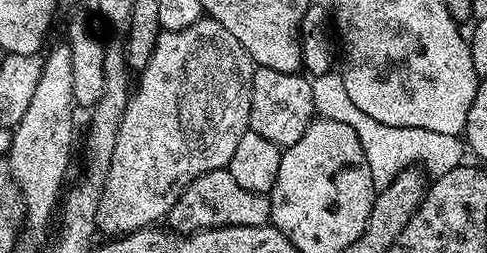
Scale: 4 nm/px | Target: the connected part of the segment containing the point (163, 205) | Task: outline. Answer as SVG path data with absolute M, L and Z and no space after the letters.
M204 16L199 19L197 24L193 24L184 30L163 30L156 37L155 47L149 56L147 66L138 75L139 82L137 78L131 92L131 99L127 101L125 116L121 120L121 128L117 136L117 144L113 148L113 160L109 164L109 172L103 185L101 200L97 204L95 228L100 235L122 236L132 234L135 230L145 230L162 223L159 221L162 218L164 221L170 215L173 204L177 204L177 200L183 195L183 189L194 178L227 167L233 156L233 151L237 149L237 143L241 141L241 136L245 136L245 132L251 125L249 108L251 107L251 89L253 88L253 76L256 69L255 61L249 56L249 52L245 52L245 48L241 48L241 40L237 40L237 36L233 36L233 32L229 32L229 28L225 28L217 19L212 17Z

